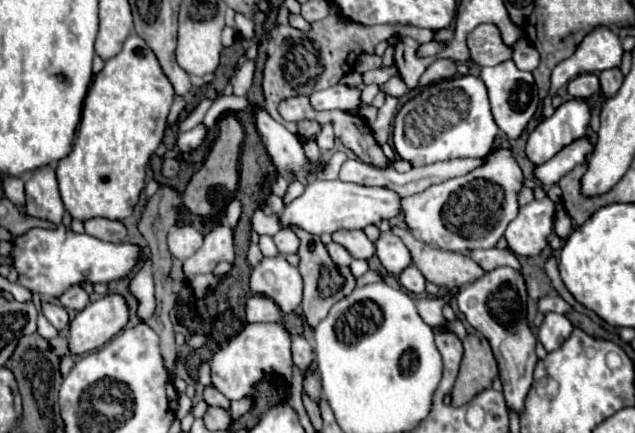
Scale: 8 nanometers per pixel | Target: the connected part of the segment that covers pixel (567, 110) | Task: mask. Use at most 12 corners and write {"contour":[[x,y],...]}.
{"contour":[[563,102],[527,140],[533,164],[587,134],[589,104]]}

